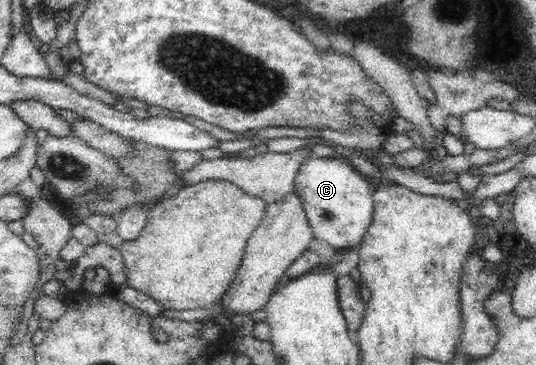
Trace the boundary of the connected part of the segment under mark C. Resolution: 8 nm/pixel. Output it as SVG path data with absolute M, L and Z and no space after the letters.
M308 157L300 162L292 191L300 197L313 238L326 240L336 251L356 248L372 222L373 189L370 181L343 159Z

